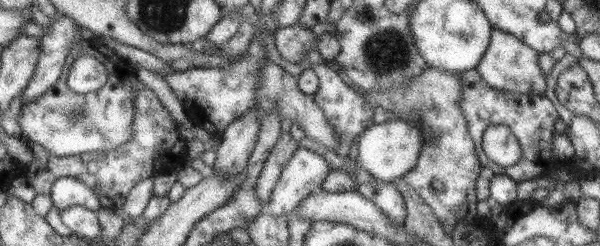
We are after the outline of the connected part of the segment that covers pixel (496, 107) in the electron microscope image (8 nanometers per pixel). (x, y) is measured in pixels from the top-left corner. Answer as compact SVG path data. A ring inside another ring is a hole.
M476 70L462 74L463 94L459 99L459 108L467 120L469 134L474 140L477 156L482 166L489 167L496 175L505 174L517 182L546 177L553 170L562 169L563 163L553 155L553 136L555 136L555 122L559 120L559 113L545 95L534 96L532 94L509 93L487 85ZM493 124L503 124L511 129L511 132L519 140L522 148L521 160L513 166L502 167L491 161L482 148L482 138L485 129Z

